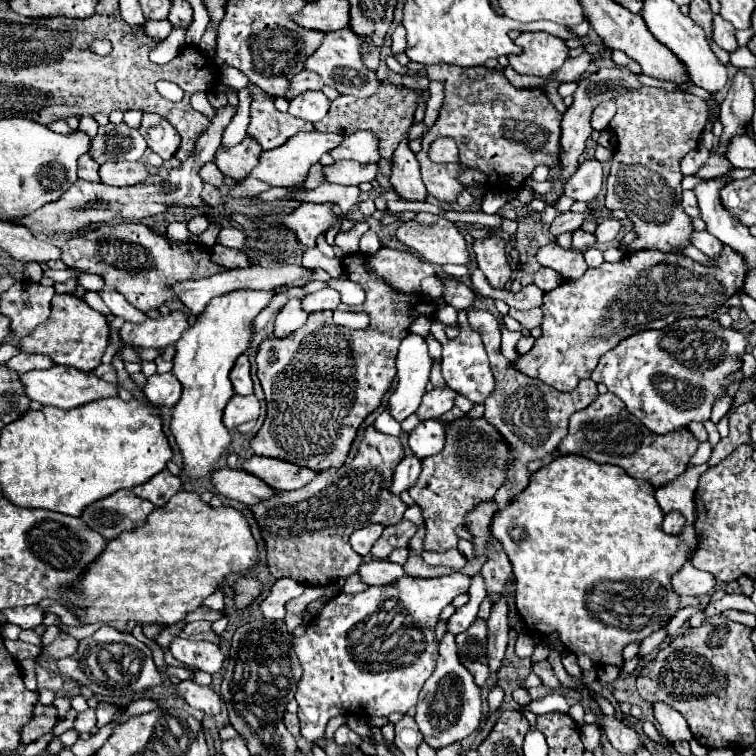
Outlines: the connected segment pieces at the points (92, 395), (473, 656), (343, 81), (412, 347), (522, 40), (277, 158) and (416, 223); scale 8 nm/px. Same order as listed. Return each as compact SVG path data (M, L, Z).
M54 364L48 370L26 372L20 378L26 386L26 394L28 394L30 400L36 400L42 406L54 406L54 408L60 408L60 410L70 410L70 408L76 408L76 406L82 406L82 404L88 404L88 402L94 402L94 400L100 400L100 398L118 396L116 384L110 384L110 382L98 378L92 372L82 372L82 370L72 368L72 366L56 366Z
M478 618L466 632L460 632L456 636L456 642L464 666L474 674L476 684L484 686L486 680L490 678L488 656L486 656L486 644L488 644L486 620Z
M350 28L338 30L338 32L328 32L324 36L322 46L306 60L306 70L314 70L322 76L324 84L336 88L340 94L348 94L354 98L368 98L374 96L380 88L380 80L374 70L366 68L364 64L364 48L368 46L368 40L362 36L356 36Z
M408 334L398 350L398 386L394 394L388 400L390 412L396 420L404 420L410 414L416 412L420 406L420 398L426 392L428 384L428 374L430 374L430 354L426 340L418 334Z
M522 32L514 42L522 46L522 52L508 56L508 60L520 74L550 76L566 62L570 52L562 38L548 32Z
M298 132L296 136L292 136L292 140L288 140L288 144L282 144L280 148L274 150L266 150L260 154L260 164L248 174L248 178L240 184L236 184L230 194L234 198L244 198L244 196L254 196L260 194L264 190L270 190L272 186L294 186L300 184L300 180L306 180L308 170L320 160L322 154L326 154L328 150L336 148L342 142L340 134L322 134L322 132Z
M420 212L420 214L416 214L414 220L400 224L396 236L398 236L400 242L404 242L408 248L412 248L416 254L420 254L420 256L422 256L424 260L428 260L430 264L438 264L438 266L444 266L444 264L470 266L470 264L472 264L472 260L470 260L470 250L468 250L468 246L466 246L464 236L460 234L460 230L458 230L450 220L444 220L444 218L438 216L438 214L430 214L430 212Z

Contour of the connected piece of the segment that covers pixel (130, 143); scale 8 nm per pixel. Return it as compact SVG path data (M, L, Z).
M124 122L118 124L118 126L100 126L98 128L98 136L92 140L92 148L90 148L90 154L92 158L98 162L98 164L104 164L104 162L120 162L120 160L130 160L130 162L136 162L142 158L142 154L146 152L146 142L144 138L140 136L138 130L130 130Z

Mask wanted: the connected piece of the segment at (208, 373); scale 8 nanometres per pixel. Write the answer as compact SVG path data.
M234 290L226 296L218 296L204 308L198 322L188 328L176 344L172 374L182 384L182 398L172 410L170 430L184 458L180 470L184 482L210 476L216 470L218 460L230 452L232 436L222 422L222 410L234 396L228 374L236 358L250 346L252 320L264 306L268 306L270 298L272 292L262 290Z

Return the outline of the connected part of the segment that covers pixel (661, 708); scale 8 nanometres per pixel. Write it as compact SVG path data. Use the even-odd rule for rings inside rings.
M654 704L654 716L666 740L670 742L690 742L692 740L692 732L686 720L674 708L668 708L666 704Z

